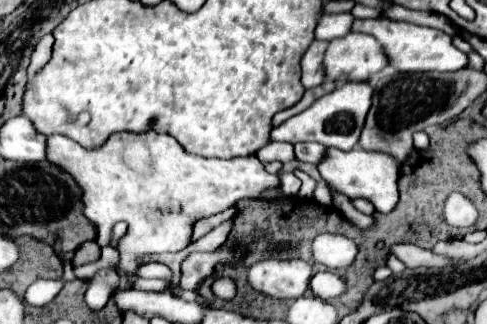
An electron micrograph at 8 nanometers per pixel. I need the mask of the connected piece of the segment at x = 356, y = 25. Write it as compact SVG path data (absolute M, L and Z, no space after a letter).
M379 18L379 20L353 20L351 32L371 34L385 50L389 66L393 66L398 73L433 72L433 70L453 72L467 66L467 54L463 54L453 46L449 34L435 28Z

